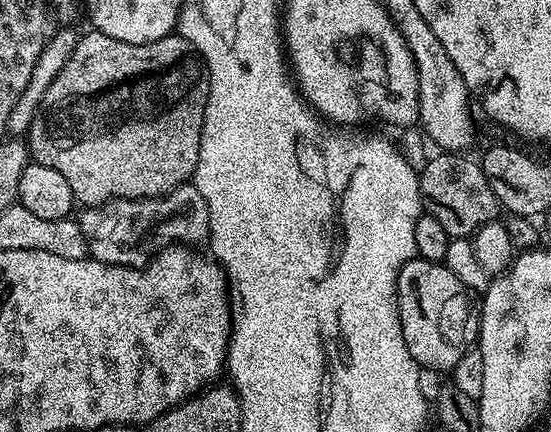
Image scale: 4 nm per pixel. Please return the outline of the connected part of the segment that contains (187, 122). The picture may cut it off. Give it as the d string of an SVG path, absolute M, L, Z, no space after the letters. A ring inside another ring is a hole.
M92 29L89 35L81 34L76 41L74 53L70 53L70 61L62 67L62 73L54 77L54 81L39 96L36 112L32 115L32 124L28 127L26 142L29 156L35 162L50 166L66 177L66 182L73 191L77 204L85 208L98 207L110 199L148 199L159 198L168 194L174 187L181 187L191 180L198 165L198 145L202 137L202 121L206 102L206 79L200 75L201 56L198 54L193 40L183 39L180 33L162 37L158 41L150 41L142 45L130 45L126 41L114 41L114 37L106 37L106 33Z

